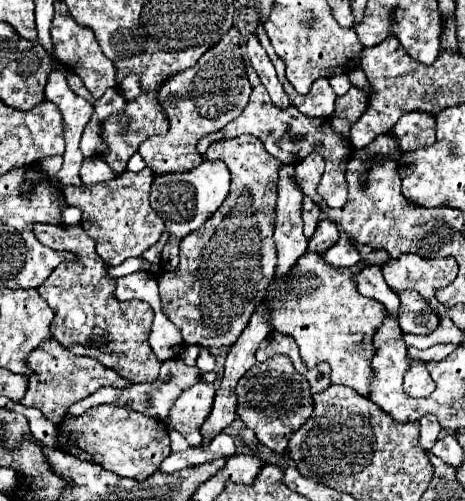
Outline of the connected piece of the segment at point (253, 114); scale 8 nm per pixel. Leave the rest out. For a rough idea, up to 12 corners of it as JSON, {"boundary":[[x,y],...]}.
{"boundary":[[264,85],[252,89],[224,137],[270,139],[270,155],[326,161],[317,188],[330,207],[346,203],[352,149],[328,119],[280,109]]}

